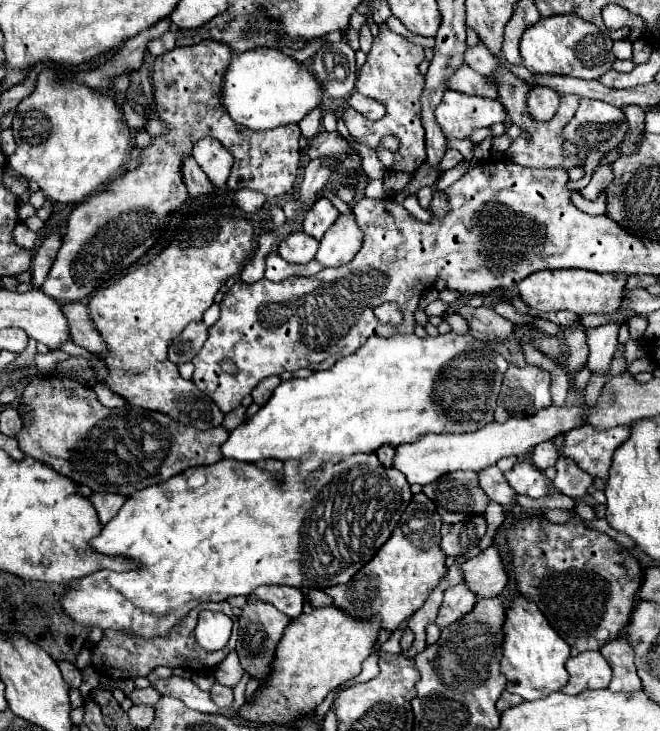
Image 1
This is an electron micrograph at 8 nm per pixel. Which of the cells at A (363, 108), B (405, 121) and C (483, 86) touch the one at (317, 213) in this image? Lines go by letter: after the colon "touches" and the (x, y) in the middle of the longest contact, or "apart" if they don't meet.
A: apart
B: apart
C: apart

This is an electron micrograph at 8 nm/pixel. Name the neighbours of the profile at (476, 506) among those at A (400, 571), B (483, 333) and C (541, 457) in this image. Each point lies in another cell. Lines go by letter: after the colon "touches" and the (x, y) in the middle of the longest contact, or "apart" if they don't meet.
A: touches (434, 505)
B: apart
C: apart

